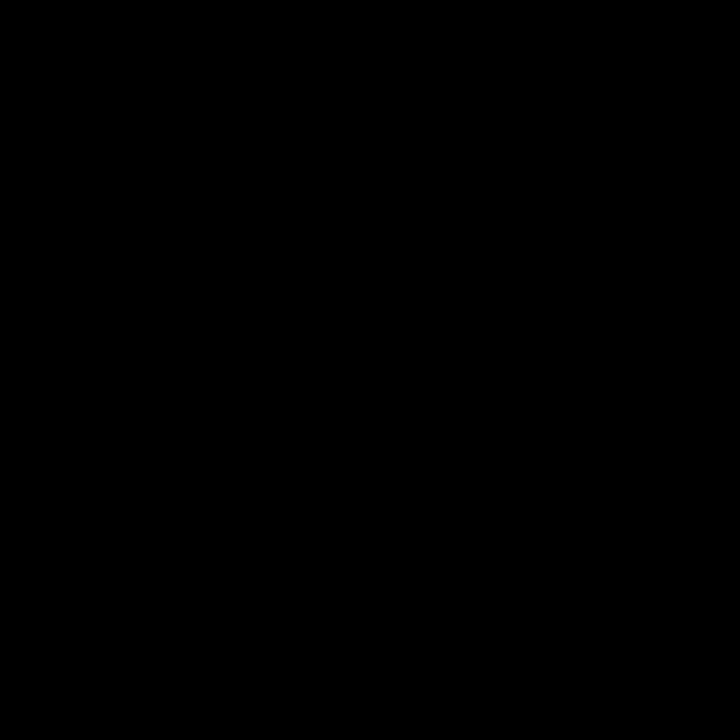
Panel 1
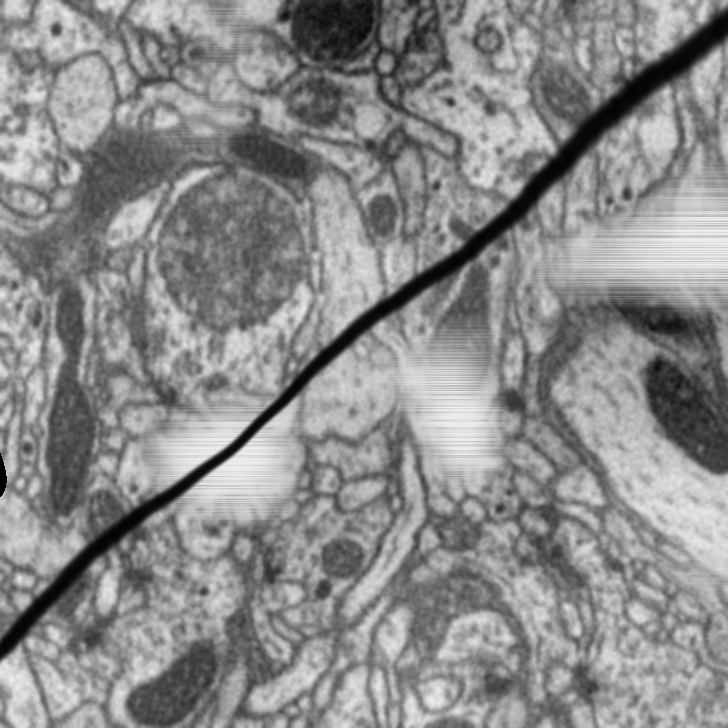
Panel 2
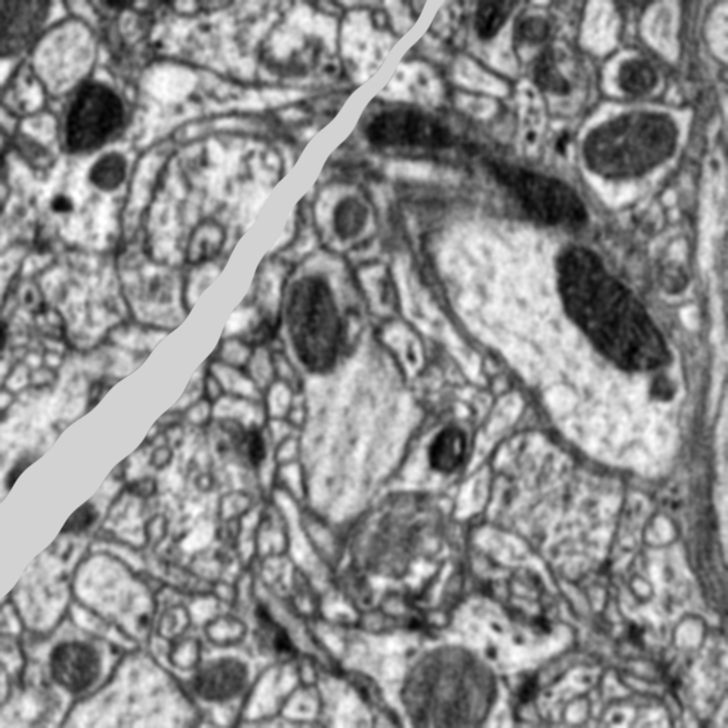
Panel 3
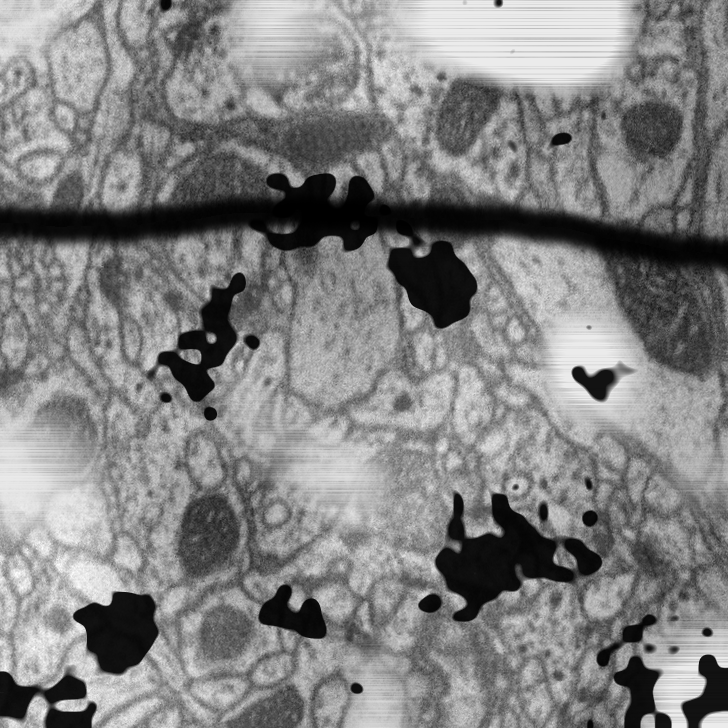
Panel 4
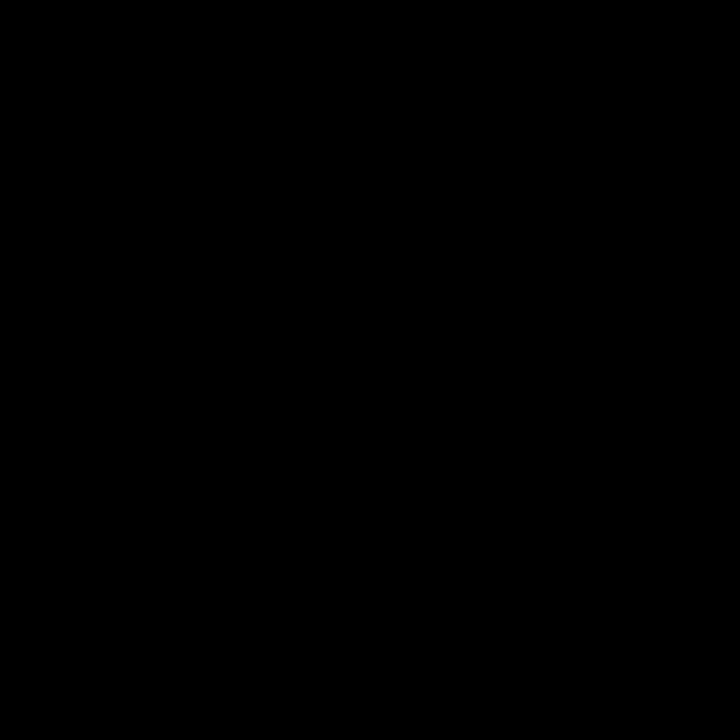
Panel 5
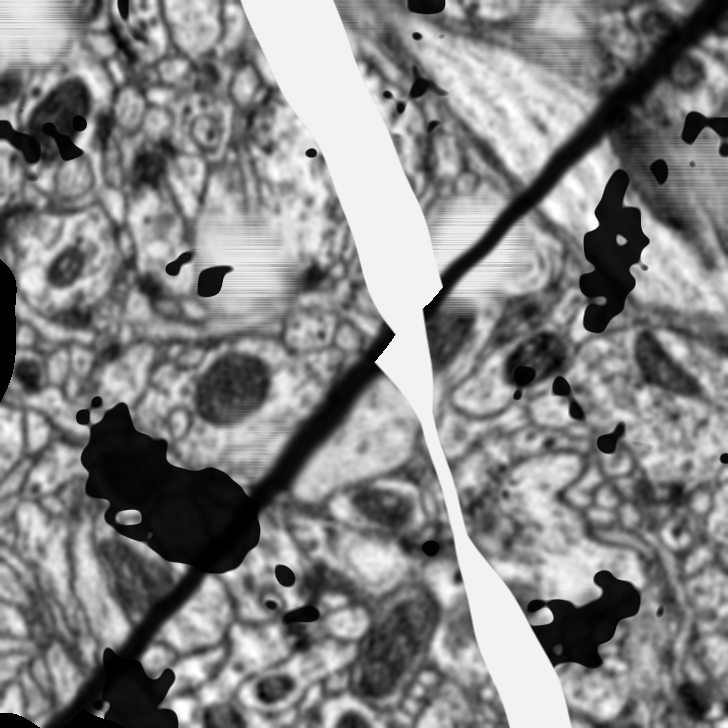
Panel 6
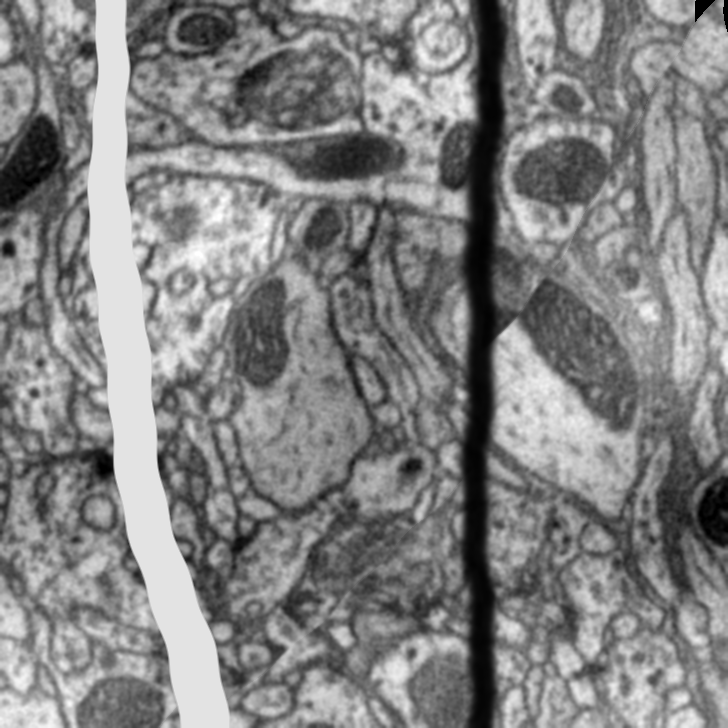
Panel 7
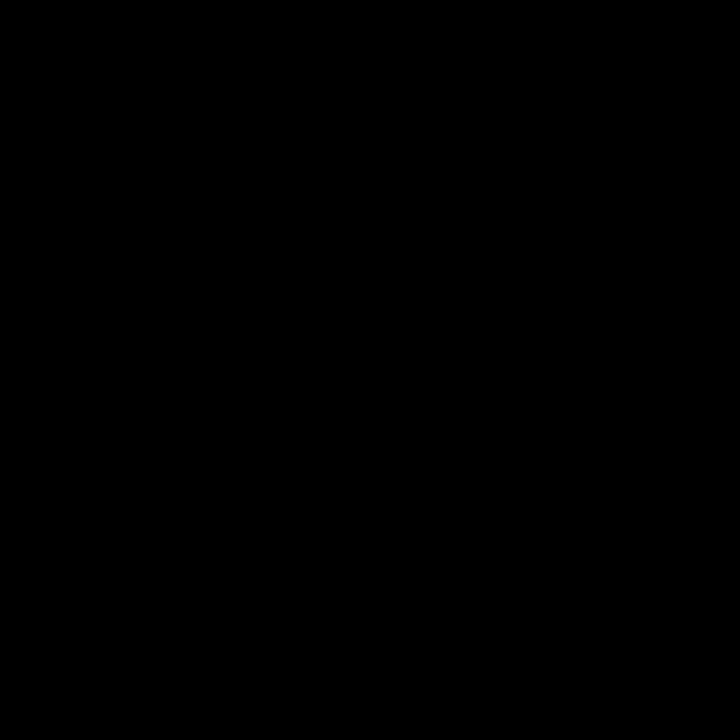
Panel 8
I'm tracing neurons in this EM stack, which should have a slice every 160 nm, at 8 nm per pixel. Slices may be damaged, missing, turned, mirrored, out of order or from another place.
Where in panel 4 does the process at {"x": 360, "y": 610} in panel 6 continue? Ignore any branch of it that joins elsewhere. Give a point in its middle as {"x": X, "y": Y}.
{"x": 270, "y": 671}

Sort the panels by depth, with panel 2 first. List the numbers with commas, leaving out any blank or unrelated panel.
2, 4, 7, 3, 6

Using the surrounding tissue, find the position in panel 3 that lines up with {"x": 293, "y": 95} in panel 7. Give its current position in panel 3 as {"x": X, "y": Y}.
{"x": 289, "y": 57}

